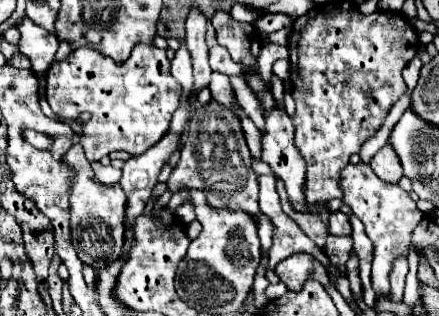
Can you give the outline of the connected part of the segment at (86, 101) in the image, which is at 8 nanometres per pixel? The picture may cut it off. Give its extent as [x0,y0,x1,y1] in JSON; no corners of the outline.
[47,45,183,161]

